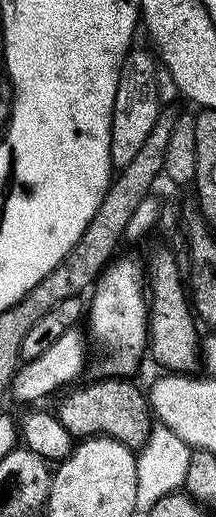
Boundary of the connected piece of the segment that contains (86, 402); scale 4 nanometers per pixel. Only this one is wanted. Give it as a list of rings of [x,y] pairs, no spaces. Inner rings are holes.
[[[130,378],[97,379],[91,384],[79,383],[61,397],[63,400],[56,407],[58,421],[71,438],[110,436],[131,450],[141,449],[150,437],[152,427],[152,409],[147,393],[143,389],[141,392]]]

